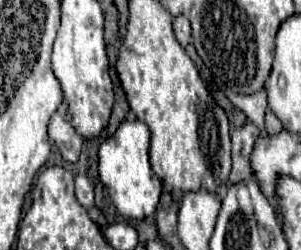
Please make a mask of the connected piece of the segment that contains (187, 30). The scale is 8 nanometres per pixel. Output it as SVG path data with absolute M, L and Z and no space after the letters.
M176 16L174 18L174 34L176 40L180 42L180 46L188 46L190 38L192 38L192 28L190 28L190 20L186 16Z

